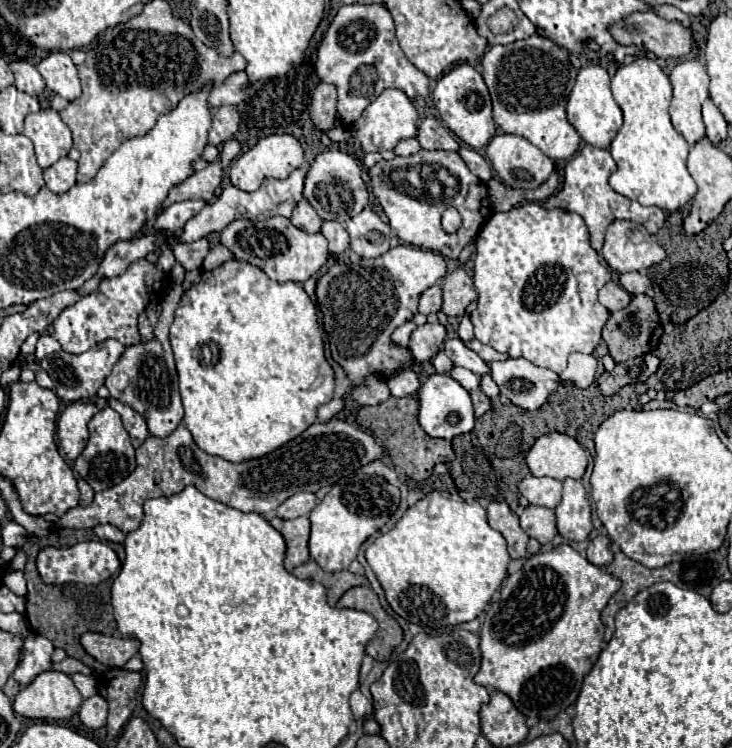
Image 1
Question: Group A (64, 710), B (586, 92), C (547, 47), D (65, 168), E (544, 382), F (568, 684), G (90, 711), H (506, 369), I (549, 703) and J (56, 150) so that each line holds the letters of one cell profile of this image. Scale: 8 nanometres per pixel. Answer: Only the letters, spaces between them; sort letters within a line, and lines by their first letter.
A
B
C
D
E H
F I
G
J

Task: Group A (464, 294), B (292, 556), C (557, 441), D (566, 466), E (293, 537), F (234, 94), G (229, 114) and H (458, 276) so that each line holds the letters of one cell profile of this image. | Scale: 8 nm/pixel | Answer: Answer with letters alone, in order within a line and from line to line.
A H
B E
C D
F
G

